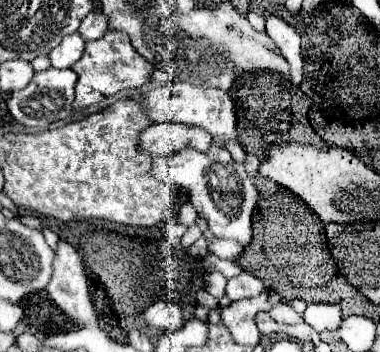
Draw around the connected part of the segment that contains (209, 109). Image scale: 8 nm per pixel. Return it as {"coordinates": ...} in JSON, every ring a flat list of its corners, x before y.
{"coordinates":[[169,83,169,85,147,91,145,101,149,107,149,115,155,123,175,121,175,123,187,123,187,125,201,127,211,133,215,147,225,147,227,141,237,141,237,137,239,137,235,101,225,91,195,87,191,83]]}

